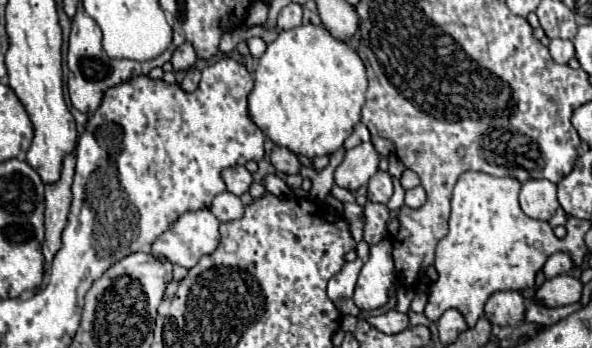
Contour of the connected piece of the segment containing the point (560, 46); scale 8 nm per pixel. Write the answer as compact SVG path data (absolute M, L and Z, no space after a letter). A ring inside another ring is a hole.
M551 39L549 51L551 51L551 57L553 57L557 63L569 63L569 59L575 57L575 47L573 47L573 43L571 43L571 41L565 41L565 39Z

